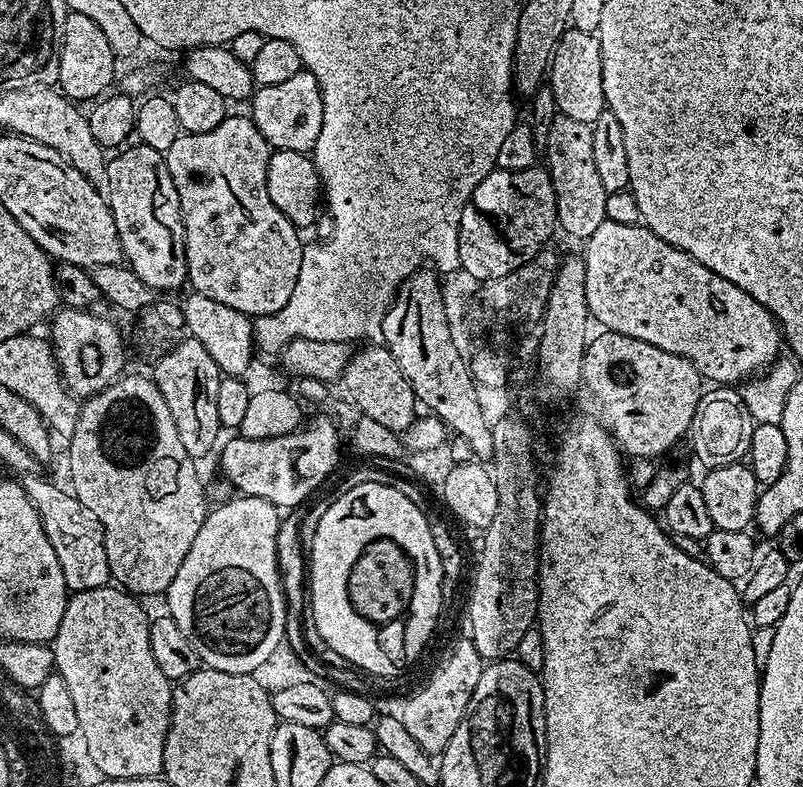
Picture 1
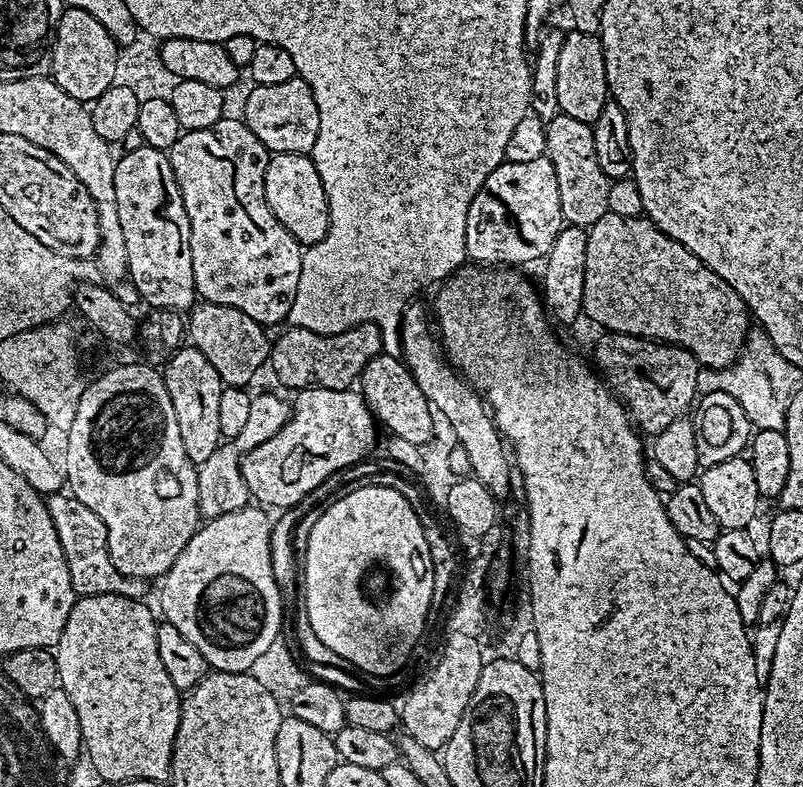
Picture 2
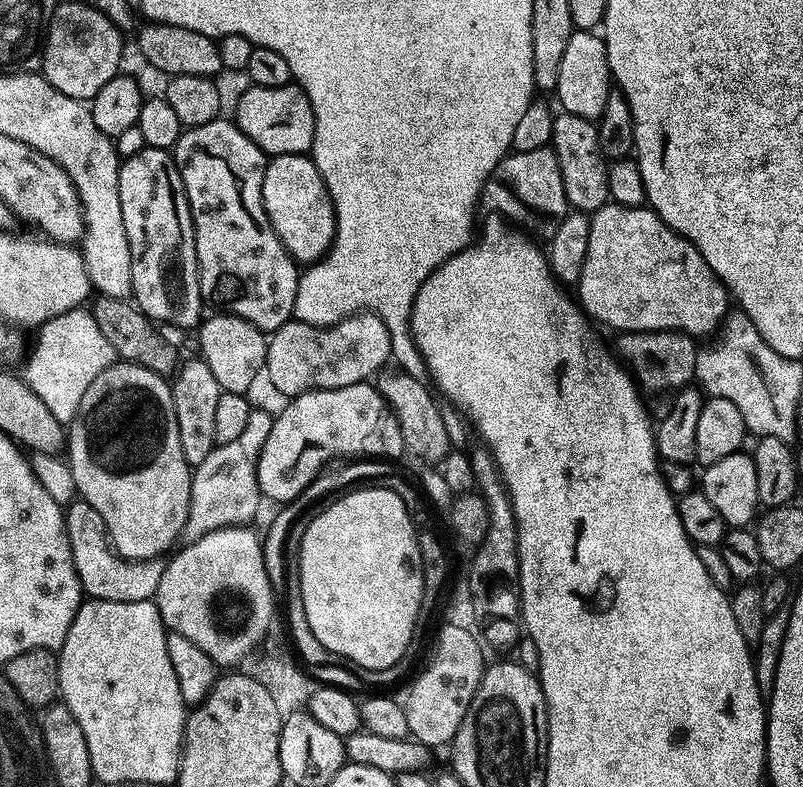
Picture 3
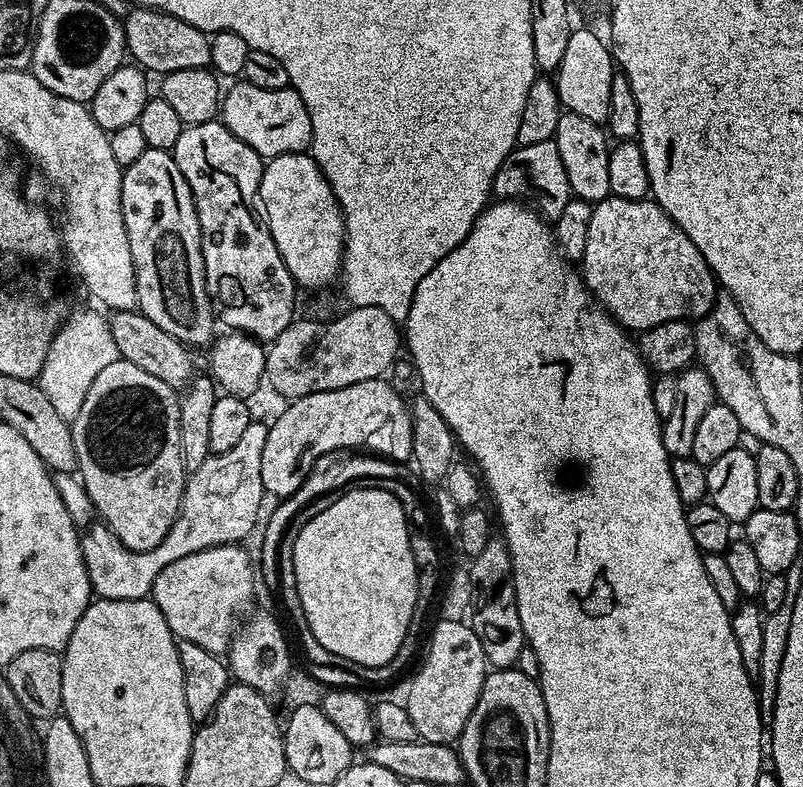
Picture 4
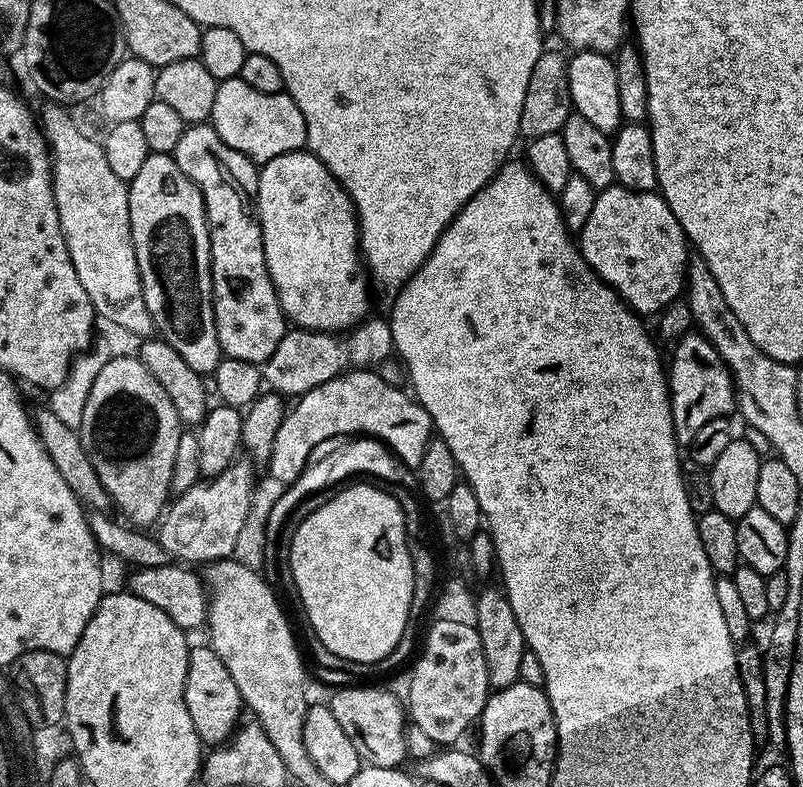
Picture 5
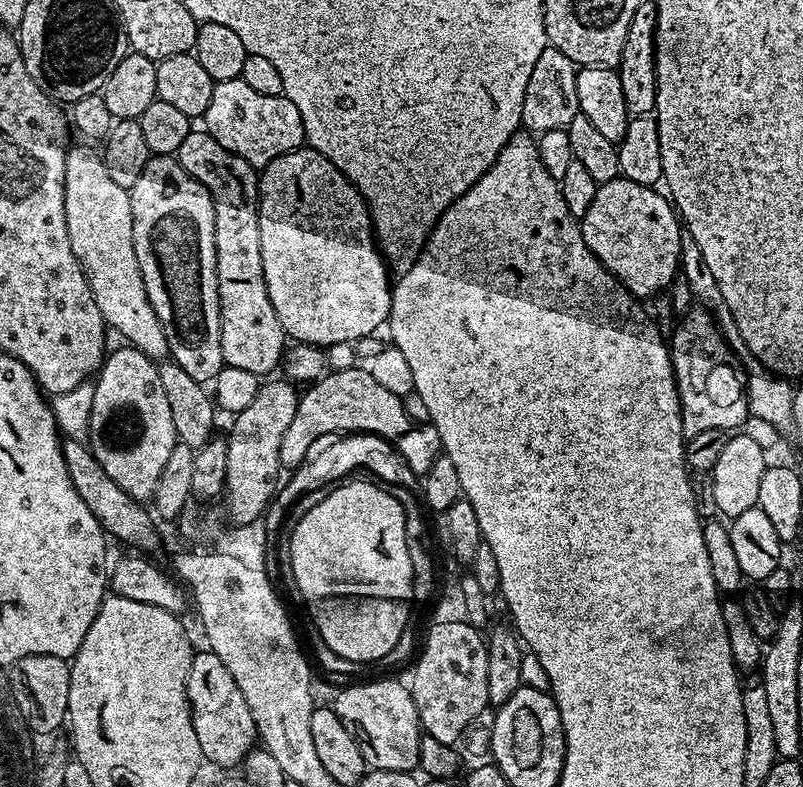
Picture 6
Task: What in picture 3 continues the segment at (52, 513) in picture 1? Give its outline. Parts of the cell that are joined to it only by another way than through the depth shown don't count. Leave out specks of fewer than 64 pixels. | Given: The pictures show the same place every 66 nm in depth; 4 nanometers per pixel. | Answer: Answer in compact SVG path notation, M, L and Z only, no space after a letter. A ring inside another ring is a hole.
M76 498L66 508L70 550L74 558L74 568L80 579L80 590L85 597L110 602L142 602L152 600L156 587L164 573L165 561L122 560L116 555L108 531L94 506Z

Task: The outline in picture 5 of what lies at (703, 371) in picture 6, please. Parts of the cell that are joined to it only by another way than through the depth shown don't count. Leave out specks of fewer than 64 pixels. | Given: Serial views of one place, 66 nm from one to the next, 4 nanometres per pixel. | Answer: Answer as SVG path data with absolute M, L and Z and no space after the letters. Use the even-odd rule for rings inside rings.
M691 332L677 341L668 364L668 389L671 398L671 420L674 422L676 443L691 447L698 430L716 417L727 417L736 406L735 385L728 368L714 346L699 332Z

